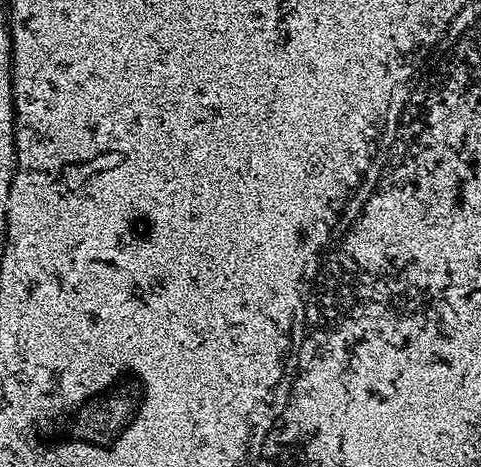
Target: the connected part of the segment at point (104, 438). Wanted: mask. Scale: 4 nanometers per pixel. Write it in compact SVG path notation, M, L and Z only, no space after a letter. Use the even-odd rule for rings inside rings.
M116 368L116 384L100 384L100 392L92 392L92 400L76 400L76 408L60 408L60 416L44 416L44 424L36 424L36 448L116 448L116 440L124 440L124 432L132 432L126 420L130 410L136 424L140 408L148 408L148 398L146 402L128 402L128 394L148 396L148 384L138 384L140 376L132 376L132 368Z

